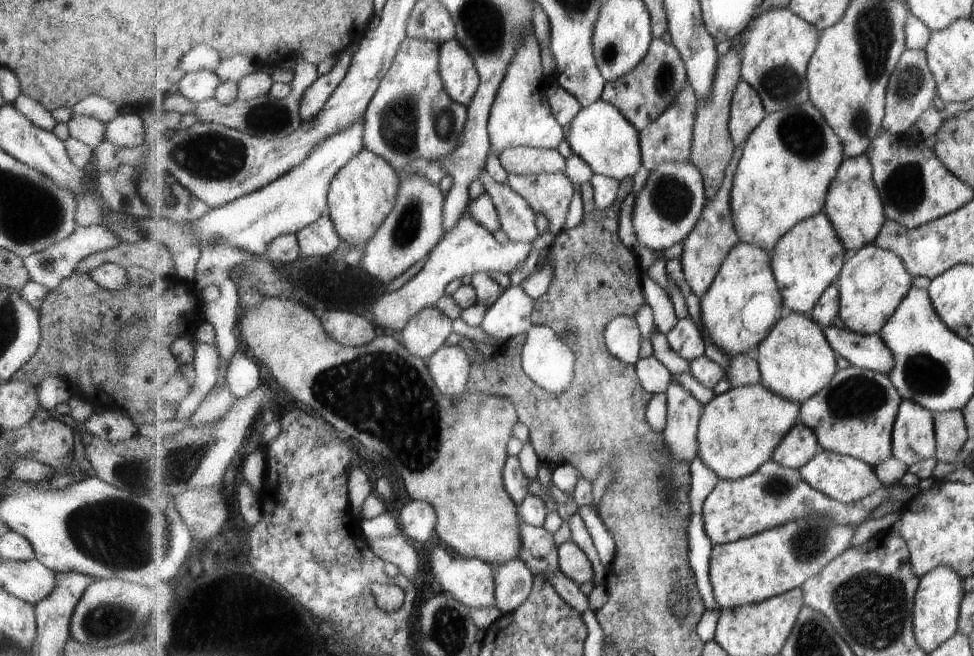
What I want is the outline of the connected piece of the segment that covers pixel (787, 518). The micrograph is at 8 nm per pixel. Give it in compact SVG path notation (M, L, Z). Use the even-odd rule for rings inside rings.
M771 460L761 469L738 481L720 479L704 504L704 527L714 548L719 545L751 538L811 515L825 515L836 525L859 526L869 514L896 491L896 486L919 487L920 478L909 472L892 485L883 485L875 494L859 502L842 503L819 492L803 478L800 469L790 469Z

